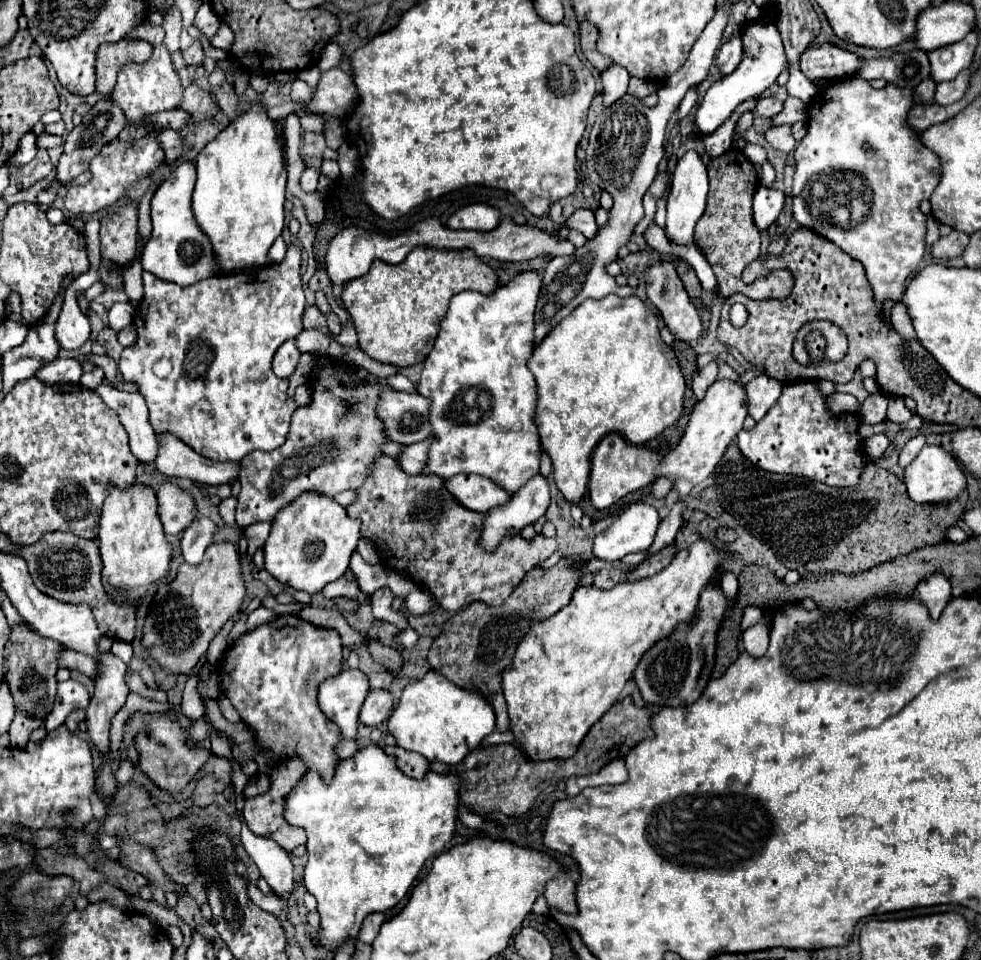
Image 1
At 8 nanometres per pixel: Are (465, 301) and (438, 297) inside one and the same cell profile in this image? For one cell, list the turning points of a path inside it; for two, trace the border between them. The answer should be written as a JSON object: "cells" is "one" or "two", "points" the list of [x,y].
{"cells":"two","points":[[444,318],[449,308],[449,301],[451,301],[451,297],[454,294],[459,294],[464,292],[464,290],[475,290],[484,294]]}

